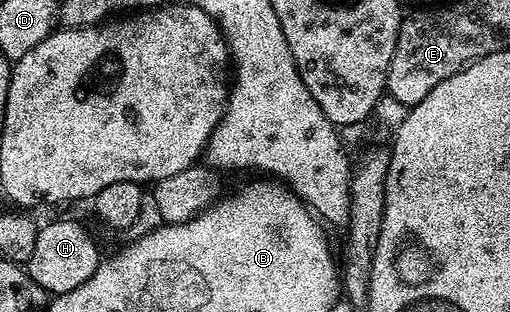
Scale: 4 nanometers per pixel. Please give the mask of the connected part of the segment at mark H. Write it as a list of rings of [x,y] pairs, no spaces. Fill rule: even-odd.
[[[50,221],[43,224],[36,235],[32,259],[24,268],[39,290],[47,289],[50,295],[76,291],[80,283],[88,283],[100,260],[94,237],[78,221]]]

